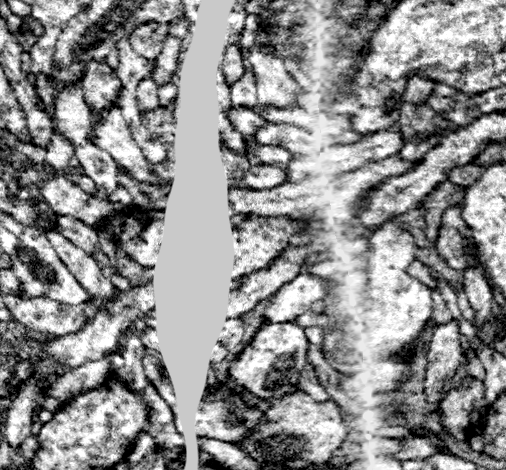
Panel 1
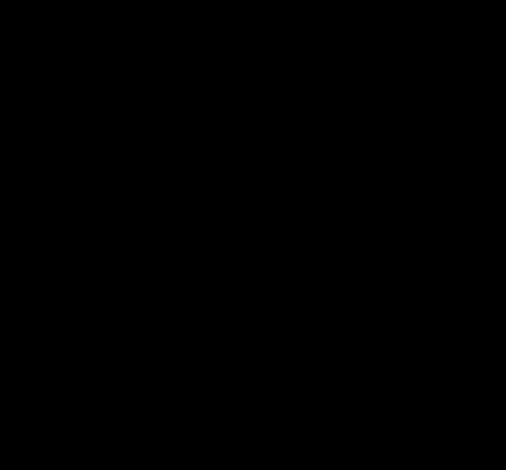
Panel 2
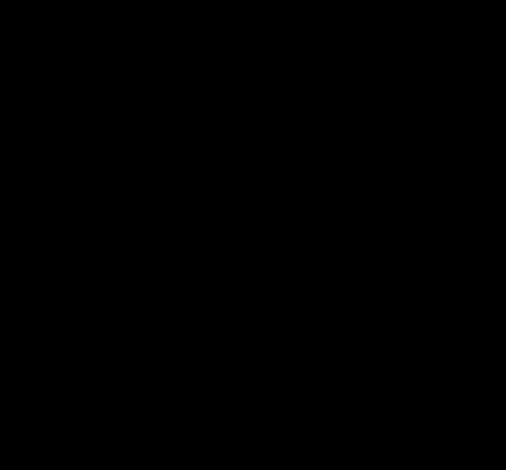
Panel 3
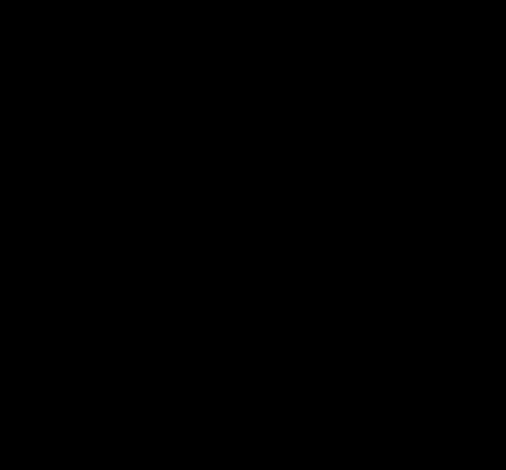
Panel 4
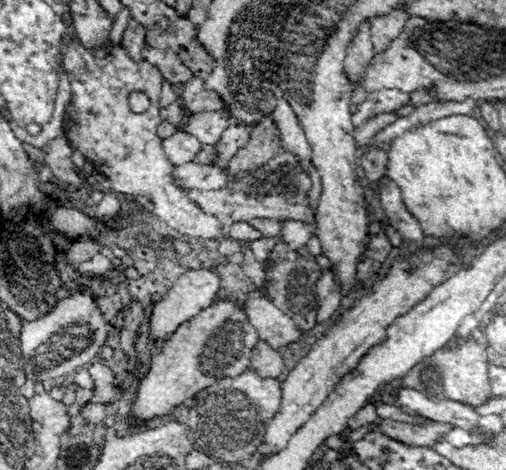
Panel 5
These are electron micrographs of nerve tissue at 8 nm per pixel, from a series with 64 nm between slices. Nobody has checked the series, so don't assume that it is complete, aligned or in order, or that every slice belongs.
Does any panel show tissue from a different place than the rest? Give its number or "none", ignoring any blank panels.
none

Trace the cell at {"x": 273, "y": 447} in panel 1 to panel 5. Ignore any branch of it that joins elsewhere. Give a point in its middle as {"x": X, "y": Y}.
{"x": 229, "y": 420}

